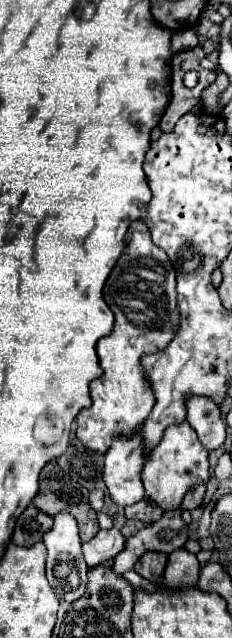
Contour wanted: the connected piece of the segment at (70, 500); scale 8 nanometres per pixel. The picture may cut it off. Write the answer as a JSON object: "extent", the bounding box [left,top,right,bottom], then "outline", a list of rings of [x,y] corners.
{"extent":[33,462,99,542],"outline":[[[49,462],[39,474],[39,492],[33,498],[33,504],[49,516],[69,512],[79,522],[79,534],[85,542],[99,532],[97,512],[89,506],[87,498],[87,488],[73,482],[71,476],[57,466],[57,462]]]}

